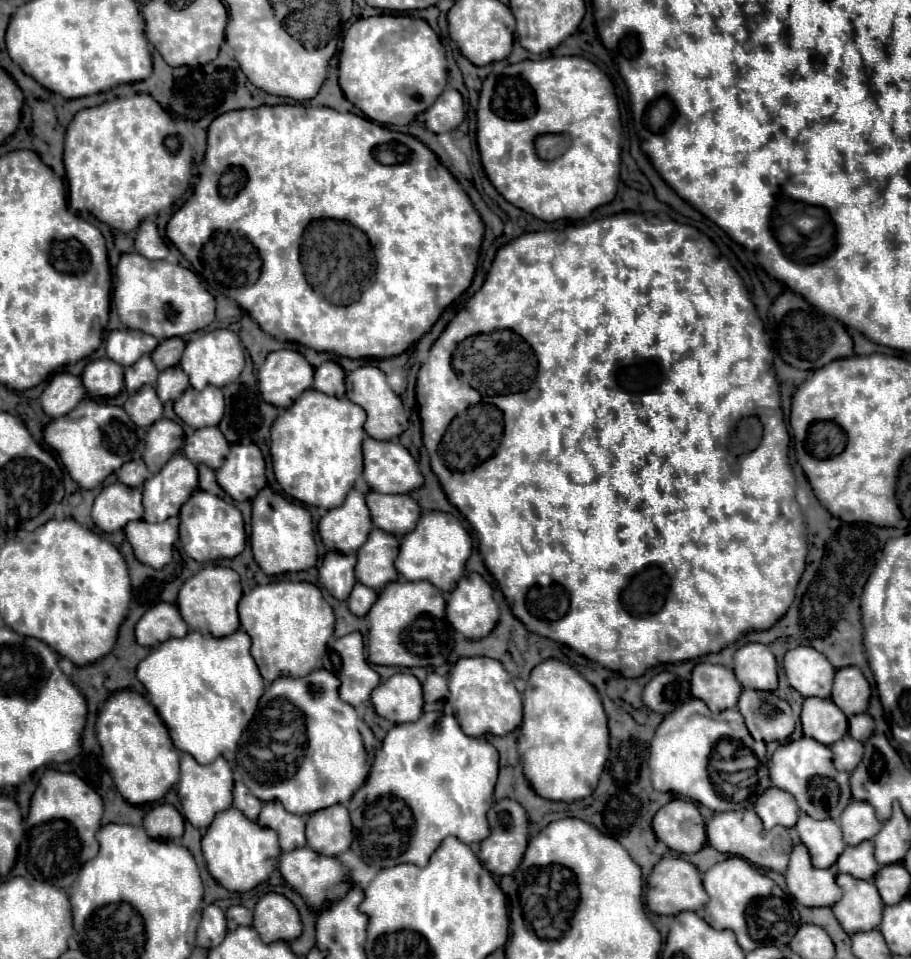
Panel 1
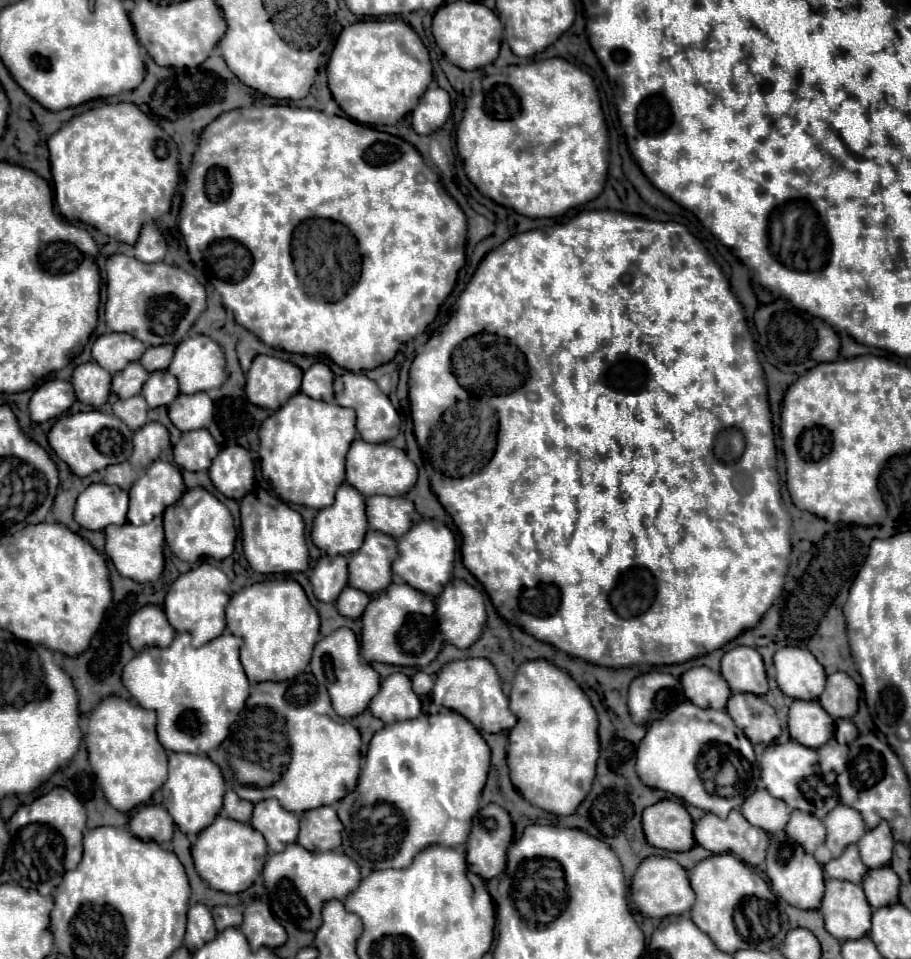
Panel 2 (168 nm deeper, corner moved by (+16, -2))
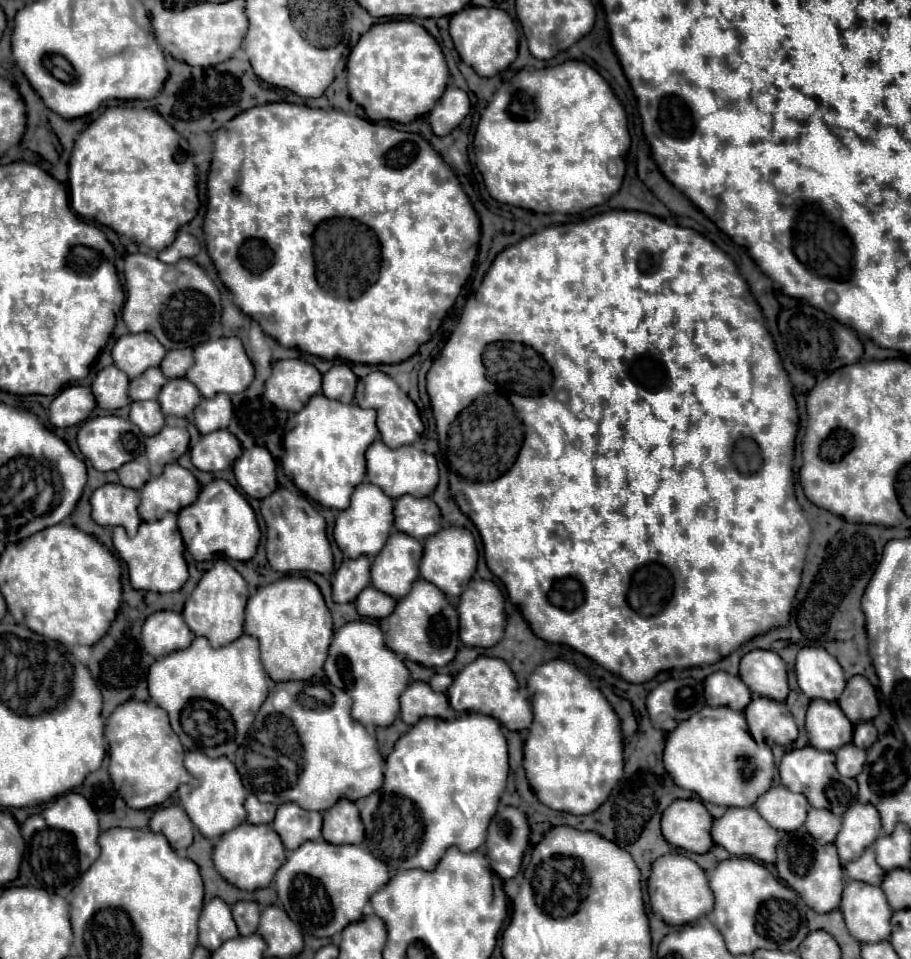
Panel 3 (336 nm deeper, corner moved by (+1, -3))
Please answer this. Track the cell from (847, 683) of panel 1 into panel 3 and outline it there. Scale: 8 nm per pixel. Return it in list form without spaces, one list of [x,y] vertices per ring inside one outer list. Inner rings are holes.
[[[853,675],[847,681],[847,689],[841,693],[837,705],[853,723],[871,721],[879,713],[875,689],[863,675]]]

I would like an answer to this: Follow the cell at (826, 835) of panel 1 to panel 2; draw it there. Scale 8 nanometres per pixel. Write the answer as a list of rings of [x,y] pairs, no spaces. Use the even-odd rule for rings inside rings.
[[[794,810],[790,816],[790,822],[786,826],[786,834],[792,836],[792,840],[800,840],[800,844],[804,844],[804,848],[808,848],[808,852],[814,852],[818,846],[824,844],[826,828],[824,828],[822,820],[818,820],[816,816]]]

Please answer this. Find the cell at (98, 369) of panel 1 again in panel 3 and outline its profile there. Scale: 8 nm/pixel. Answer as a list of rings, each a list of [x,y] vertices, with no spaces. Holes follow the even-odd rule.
[[[109,365],[103,371],[99,371],[91,385],[97,405],[107,411],[129,405],[127,387],[129,387],[127,375],[121,369],[117,369],[115,365]]]

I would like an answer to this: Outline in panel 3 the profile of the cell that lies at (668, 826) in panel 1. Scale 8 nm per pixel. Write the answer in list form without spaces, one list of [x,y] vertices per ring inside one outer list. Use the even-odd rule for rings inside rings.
[[[677,799],[661,817],[663,837],[685,851],[707,853],[713,847],[711,839],[713,817],[699,799]]]

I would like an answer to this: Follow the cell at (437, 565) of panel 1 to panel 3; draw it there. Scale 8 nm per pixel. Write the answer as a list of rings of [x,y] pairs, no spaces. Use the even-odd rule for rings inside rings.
[[[443,527],[439,533],[433,533],[425,539],[423,545],[423,561],[419,563],[419,573],[425,581],[431,581],[439,587],[447,597],[459,597],[467,587],[471,575],[477,567],[477,547],[469,529]]]

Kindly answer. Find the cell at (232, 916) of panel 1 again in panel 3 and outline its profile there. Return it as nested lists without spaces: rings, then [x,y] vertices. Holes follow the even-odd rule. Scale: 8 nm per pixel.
[[[239,901],[231,907],[235,923],[241,935],[251,935],[257,931],[259,925],[259,905],[255,901]]]

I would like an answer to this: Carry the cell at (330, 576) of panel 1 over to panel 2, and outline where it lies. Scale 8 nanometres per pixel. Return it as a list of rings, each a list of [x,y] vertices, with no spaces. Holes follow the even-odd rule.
[[[322,556],[310,572],[310,584],[320,602],[334,602],[348,586],[346,556]]]

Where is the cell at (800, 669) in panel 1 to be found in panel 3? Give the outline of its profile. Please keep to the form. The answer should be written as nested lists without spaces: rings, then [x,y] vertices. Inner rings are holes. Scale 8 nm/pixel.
[[[823,647],[801,649],[797,653],[795,673],[799,689],[809,699],[837,701],[847,683],[841,665]]]

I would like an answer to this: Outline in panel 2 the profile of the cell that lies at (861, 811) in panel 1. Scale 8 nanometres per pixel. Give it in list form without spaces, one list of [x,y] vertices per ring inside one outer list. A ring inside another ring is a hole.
[[[842,802],[824,818],[824,826],[828,830],[826,846],[832,852],[832,858],[840,856],[846,846],[856,844],[866,832],[860,812]]]

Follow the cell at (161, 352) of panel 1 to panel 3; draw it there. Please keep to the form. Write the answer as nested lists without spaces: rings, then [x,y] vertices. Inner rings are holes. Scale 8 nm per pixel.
[[[175,349],[175,351],[167,353],[167,357],[161,361],[159,367],[165,377],[183,377],[191,365],[193,365],[193,351]]]

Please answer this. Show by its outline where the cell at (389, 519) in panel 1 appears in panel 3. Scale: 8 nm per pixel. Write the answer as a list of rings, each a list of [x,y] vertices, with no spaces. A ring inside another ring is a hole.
[[[403,495],[395,499],[393,513],[395,513],[395,529],[419,541],[423,541],[431,533],[437,533],[443,525],[439,507],[429,497],[417,499],[411,495]]]

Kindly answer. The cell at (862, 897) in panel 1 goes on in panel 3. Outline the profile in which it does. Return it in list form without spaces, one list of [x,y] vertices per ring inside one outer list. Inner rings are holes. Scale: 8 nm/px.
[[[849,881],[843,889],[843,901],[839,909],[845,917],[851,937],[855,937],[859,943],[889,939],[889,919],[893,909],[887,905],[887,897],[883,897],[881,887]]]

